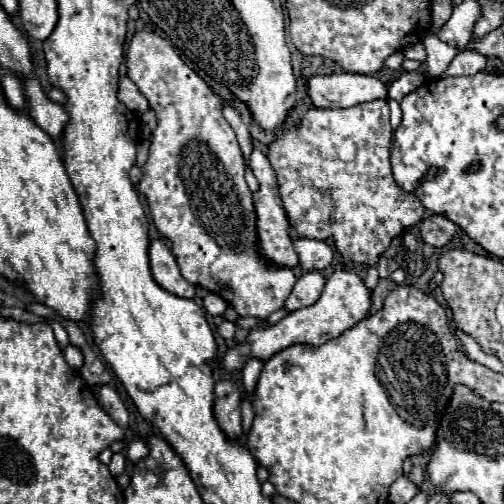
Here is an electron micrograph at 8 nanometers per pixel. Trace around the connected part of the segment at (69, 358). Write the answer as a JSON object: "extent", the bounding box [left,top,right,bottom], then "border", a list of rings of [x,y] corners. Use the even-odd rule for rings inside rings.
{"extent":[64,344,84,370],"border":[[[72,344],[64,350],[64,358],[66,358],[66,362],[68,362],[74,370],[80,370],[80,368],[82,368],[82,362],[84,362],[82,352],[80,352],[78,348],[74,348]]]}

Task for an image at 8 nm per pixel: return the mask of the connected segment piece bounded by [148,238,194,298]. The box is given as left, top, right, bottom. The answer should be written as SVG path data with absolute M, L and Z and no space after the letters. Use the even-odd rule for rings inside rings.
M160 238L150 240L148 256L150 256L150 272L156 280L156 284L160 284L160 288L164 288L166 292L172 292L174 296L180 296L180 298L194 298L194 286L182 278L176 258L164 240L160 240Z

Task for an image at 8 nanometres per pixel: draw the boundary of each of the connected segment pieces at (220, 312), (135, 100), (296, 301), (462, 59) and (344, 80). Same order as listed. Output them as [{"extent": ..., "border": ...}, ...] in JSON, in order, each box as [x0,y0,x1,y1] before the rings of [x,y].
[{"extent":[204,294,228,316],"border":[[[208,294],[208,296],[204,298],[204,308],[206,308],[208,314],[212,314],[212,316],[224,316],[224,312],[226,312],[226,308],[228,308],[228,302],[226,302],[222,296],[218,296],[218,294]]]},{"extent":[118,76,148,114],"border":[[[122,76],[118,80],[118,100],[128,106],[130,110],[138,112],[138,114],[144,114],[148,110],[148,100],[138,92],[138,88],[134,86],[134,82],[128,78],[128,76]]]},{"extent":[284,272,326,312],"border":[[[304,272],[298,278],[292,294],[288,296],[284,308],[290,310],[290,312],[294,312],[298,308],[312,306],[320,298],[320,294],[324,290],[324,284],[326,284],[326,278],[320,272]]]},{"extent":[440,50,486,78],"border":[[[464,50],[450,62],[450,65],[440,78],[472,76],[472,74],[484,70],[484,68],[486,68],[486,56],[482,56],[478,52],[472,52],[472,50]]]},{"extent":[306,74,386,108],"border":[[[330,74],[310,76],[306,80],[306,94],[314,108],[350,108],[376,98],[386,98],[386,86],[366,74]]]}]

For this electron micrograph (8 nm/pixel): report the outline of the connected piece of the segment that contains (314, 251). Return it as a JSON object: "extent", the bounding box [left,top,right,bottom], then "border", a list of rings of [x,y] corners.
{"extent":[294,238,334,270],"border":[[[300,238],[300,240],[294,240],[294,248],[300,256],[302,270],[324,270],[330,266],[334,256],[332,248],[320,240]]]}

